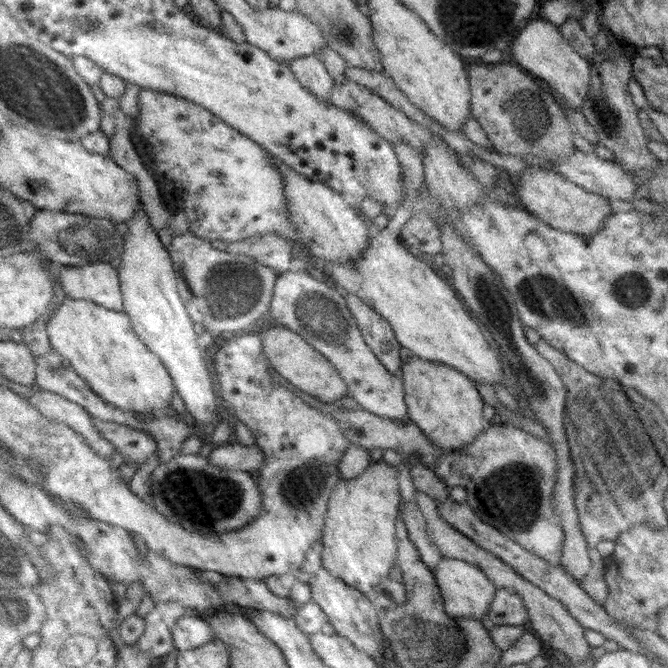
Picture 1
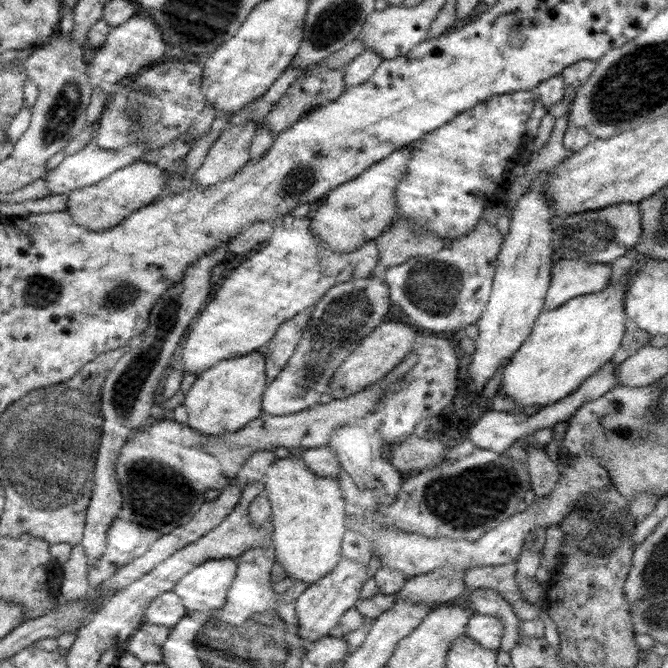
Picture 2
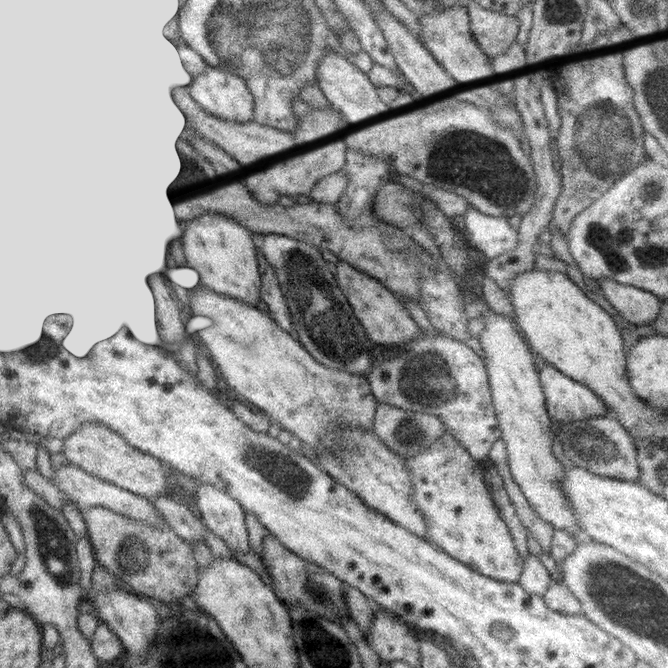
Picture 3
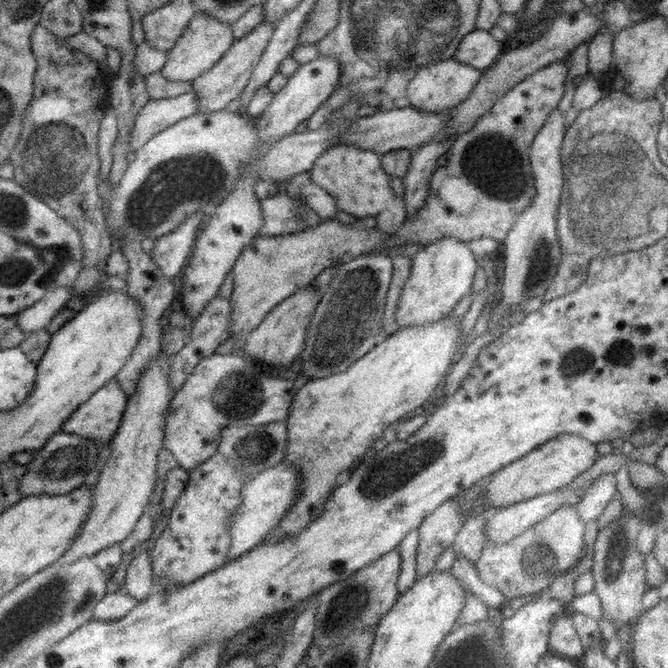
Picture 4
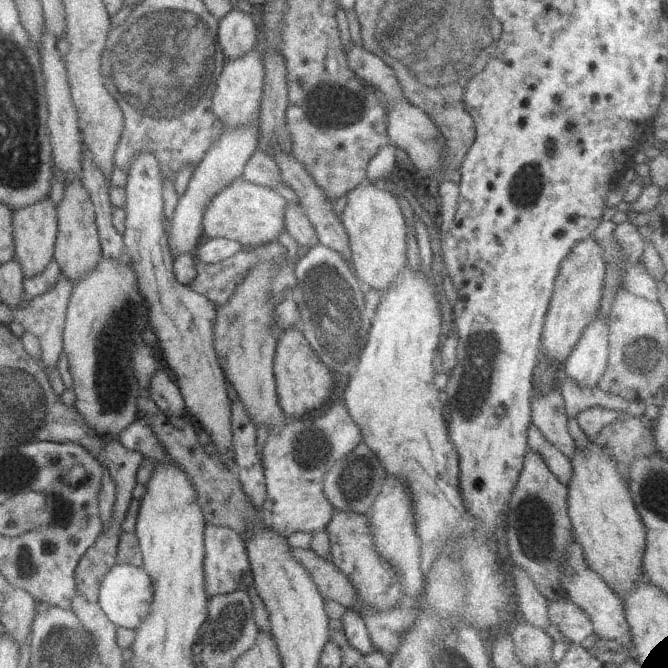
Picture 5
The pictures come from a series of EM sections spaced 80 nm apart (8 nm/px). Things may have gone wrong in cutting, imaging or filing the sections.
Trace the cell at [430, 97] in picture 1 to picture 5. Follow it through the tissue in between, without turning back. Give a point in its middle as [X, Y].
[606, 525]

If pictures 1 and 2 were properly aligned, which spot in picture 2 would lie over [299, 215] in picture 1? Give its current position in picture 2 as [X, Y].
[368, 215]

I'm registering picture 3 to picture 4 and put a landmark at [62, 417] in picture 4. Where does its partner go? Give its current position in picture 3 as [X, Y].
[605, 405]

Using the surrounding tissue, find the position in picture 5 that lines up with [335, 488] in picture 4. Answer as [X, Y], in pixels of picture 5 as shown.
[443, 443]

